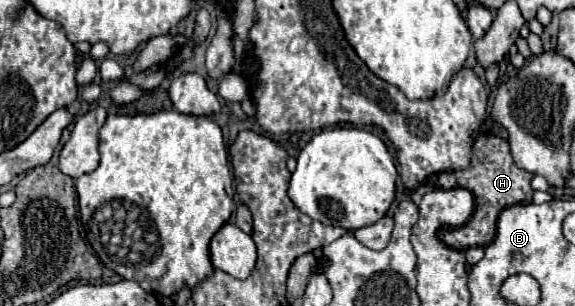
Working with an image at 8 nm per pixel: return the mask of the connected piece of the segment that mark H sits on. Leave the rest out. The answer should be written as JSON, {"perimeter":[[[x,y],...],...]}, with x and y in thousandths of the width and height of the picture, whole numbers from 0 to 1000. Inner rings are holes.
{"perimeter":[[[835,438],[821,484],[821,529],[814,549],[797,562],[769,562],[762,575],[762,601],[769,614],[814,614],[828,647],[828,693],[803,745],[776,745],[765,752],[765,784],[793,817],[810,817],[817,804],[849,804],[863,765],[863,725],[870,693],[880,673],[925,660],[929,621],[922,614],[925,569],[901,549],[890,523],[883,464],[859,438]]]}

